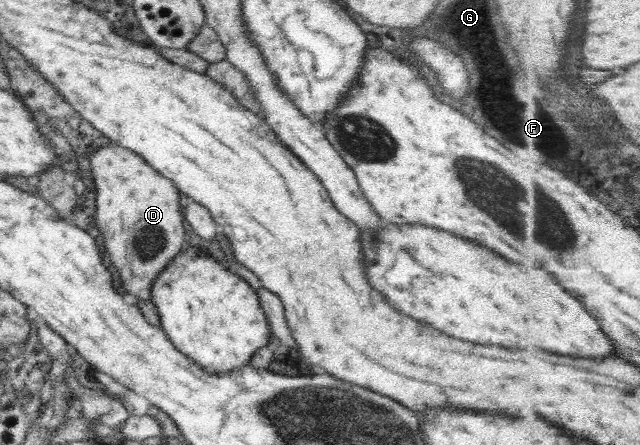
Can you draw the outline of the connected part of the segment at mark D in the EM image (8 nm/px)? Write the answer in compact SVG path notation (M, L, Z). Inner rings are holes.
M119 145L103 146L91 156L91 174L96 186L96 223L111 262L117 266L125 290L149 301L155 277L185 244L180 192L139 153Z

